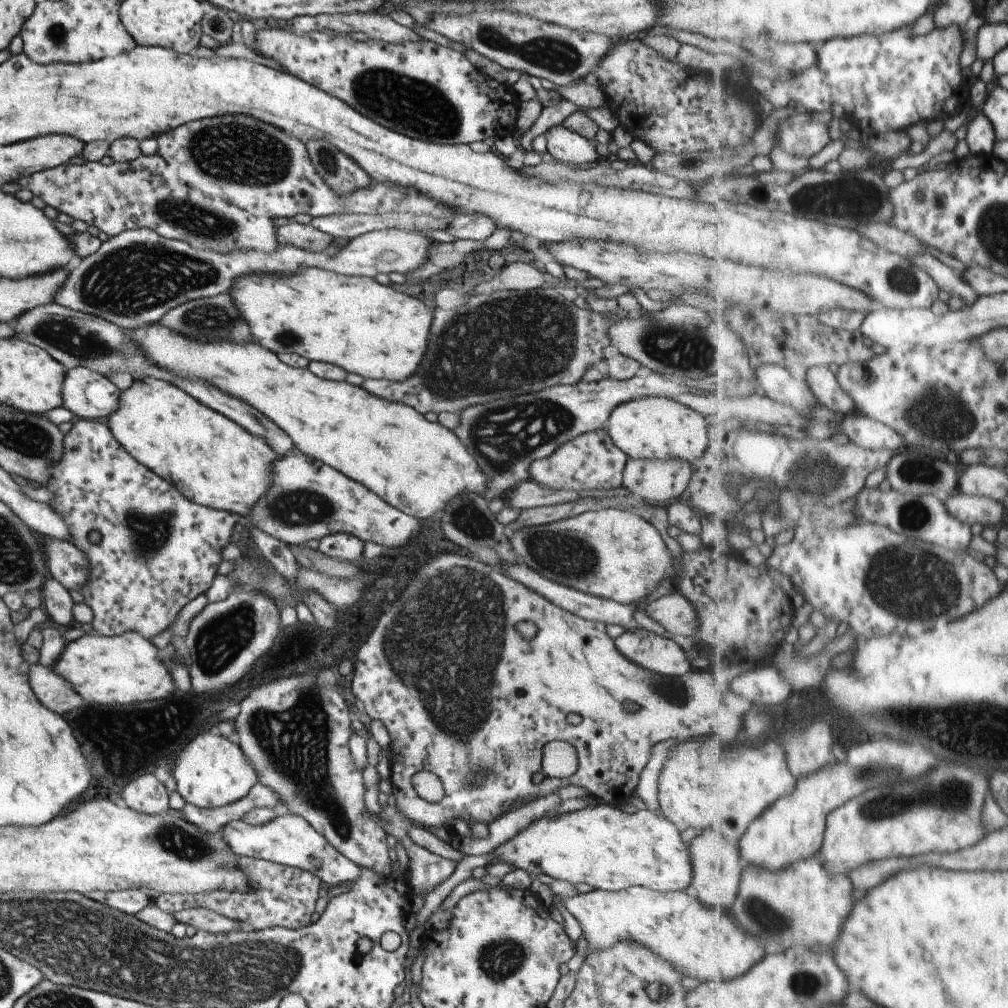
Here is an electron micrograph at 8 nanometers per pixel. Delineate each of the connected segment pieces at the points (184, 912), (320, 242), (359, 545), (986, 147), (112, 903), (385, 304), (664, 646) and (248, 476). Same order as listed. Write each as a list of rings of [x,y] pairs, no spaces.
[[[187,908],[174,912],[172,917],[176,922],[191,926],[196,931],[208,933],[226,933],[231,929],[246,928],[236,921],[229,920],[220,914],[202,908]]]
[[[291,221],[290,224],[276,228],[276,239],[280,245],[320,253],[331,244],[333,237],[326,232],[315,230],[311,224]]]
[[[338,532],[325,535],[319,539],[317,553],[325,554],[337,560],[352,563],[363,555],[363,541],[349,533]]]
[[[977,113],[971,118],[965,139],[971,152],[978,155],[993,154],[997,139],[996,130],[985,113]]]
[[[138,888],[113,892],[93,890],[93,892],[88,892],[86,896],[119,912],[134,915],[151,902],[153,895],[147,889]]]
[[[317,267],[305,268],[305,272],[297,272],[293,276],[239,276],[227,294],[233,306],[237,304],[237,312],[249,326],[251,334],[255,334],[257,344],[263,348],[271,352],[297,350],[297,354],[303,358],[331,362],[363,378],[401,380],[411,370],[415,372],[425,352],[432,321],[424,304],[415,297],[395,292],[393,288],[367,277],[345,276]]]
[[[643,628],[624,630],[614,638],[613,644],[618,653],[653,674],[677,678],[691,671],[693,654],[687,658],[685,650],[672,639]]]
[[[145,377],[133,380],[127,389],[120,391],[116,411],[104,421],[115,440],[139,464],[171,482],[186,499],[197,504],[245,516],[252,504],[264,495],[266,488],[272,483],[270,468],[277,454],[273,454],[261,438],[249,436],[229,418],[193,400],[177,386],[167,384],[163,380]]]

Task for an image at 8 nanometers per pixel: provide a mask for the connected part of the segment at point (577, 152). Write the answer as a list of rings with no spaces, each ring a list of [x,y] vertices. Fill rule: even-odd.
[[[560,124],[549,127],[543,136],[546,140],[546,151],[555,161],[588,166],[597,158],[595,140],[588,140]]]

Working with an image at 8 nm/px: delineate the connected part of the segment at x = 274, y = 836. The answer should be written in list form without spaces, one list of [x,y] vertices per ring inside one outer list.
[[[287,811],[277,813],[269,822],[262,825],[250,825],[243,819],[227,821],[220,828],[220,838],[237,856],[265,859],[280,865],[291,865],[317,875],[320,882],[331,885],[349,884],[361,876],[361,869],[337,852],[328,840],[305,822],[300,816]]]

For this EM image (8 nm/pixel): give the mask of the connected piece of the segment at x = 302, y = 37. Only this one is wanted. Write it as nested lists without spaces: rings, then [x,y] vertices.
[[[269,25],[265,28],[257,29],[254,32],[254,38],[256,40],[258,54],[263,58],[267,58],[267,60],[273,60],[273,62],[275,62],[277,66],[280,66],[283,71],[306,82],[308,85],[313,85],[315,88],[321,89],[325,94],[340,99],[351,108],[356,109],[356,111],[360,112],[363,116],[373,120],[373,122],[385,126],[385,128],[391,128],[391,130],[395,130],[395,132],[401,132],[401,134],[405,134],[405,136],[417,138],[417,126],[419,126],[419,140],[437,142],[437,144],[447,144],[447,130],[451,130],[451,144],[469,144],[470,142],[479,142],[479,140],[483,141],[485,138],[489,138],[489,136],[496,138],[498,135],[509,135],[513,128],[515,128],[514,124],[519,102],[517,101],[513,90],[476,69],[471,65],[471,62],[467,60],[464,54],[461,54],[459,51],[457,52],[452,48],[448,48],[447,46],[436,44],[431,40],[415,39],[414,41],[408,40],[400,43],[383,43],[381,41],[376,41],[375,39],[361,41],[354,40],[347,35],[343,36],[343,34],[339,33],[335,35],[327,29],[310,33],[295,33],[286,26],[270,27]]]

